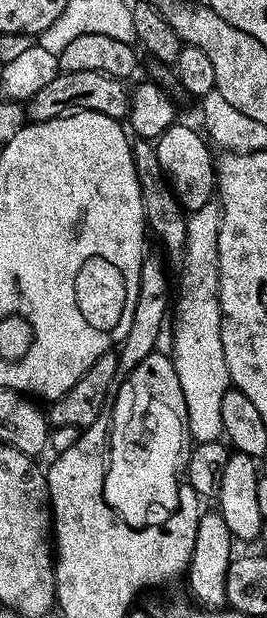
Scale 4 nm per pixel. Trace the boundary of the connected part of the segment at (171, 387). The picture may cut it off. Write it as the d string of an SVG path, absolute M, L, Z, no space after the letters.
M163 352L146 356L132 374L123 379L118 393L114 398L116 411L110 421L110 449L106 454L108 472L104 479L104 500L107 502L116 517L127 526L133 528L147 528L164 526L170 520L180 504L181 483L176 482L176 477L181 477L182 460L185 457L184 438L186 442L186 396L182 392L182 380L178 380L176 363Z

